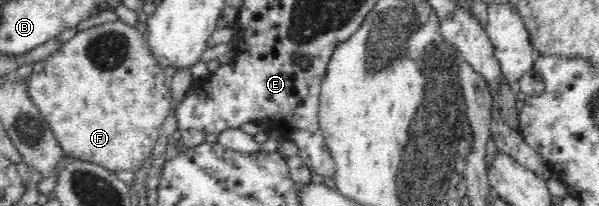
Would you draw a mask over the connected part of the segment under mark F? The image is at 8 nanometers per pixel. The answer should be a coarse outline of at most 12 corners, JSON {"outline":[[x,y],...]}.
{"outline":[[141,28],[78,31],[28,95],[66,157],[131,173],[172,111]]}

